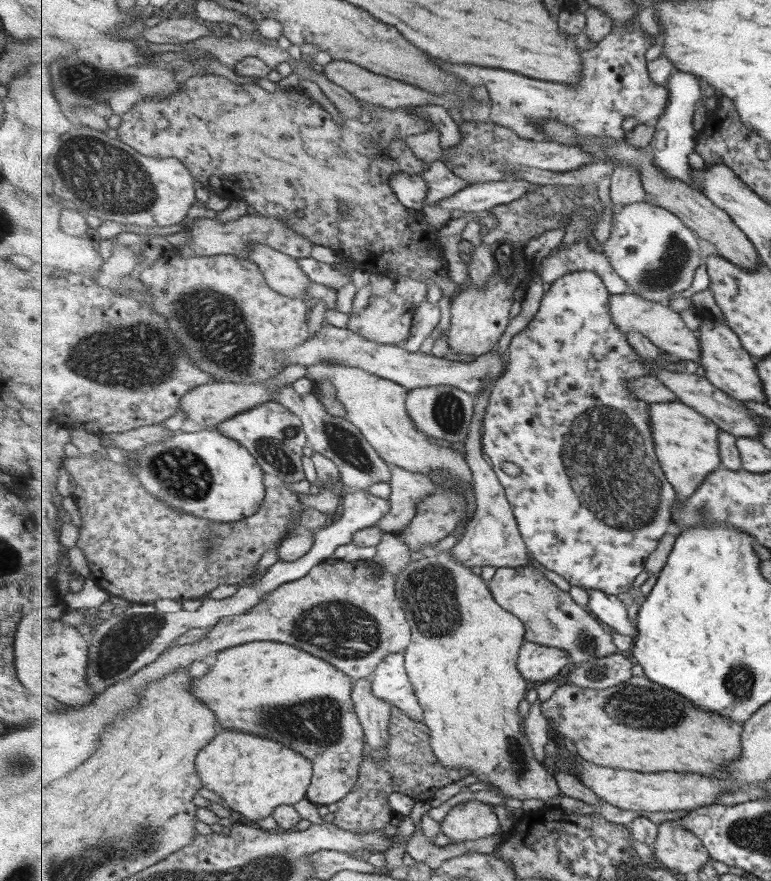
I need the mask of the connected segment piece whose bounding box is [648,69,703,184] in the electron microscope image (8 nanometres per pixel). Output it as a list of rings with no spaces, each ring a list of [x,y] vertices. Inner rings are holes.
[[[677,72],[668,81],[667,88],[670,90],[670,102],[663,113],[663,117],[659,119],[656,125],[656,133],[652,138],[649,150],[655,155],[655,162],[658,167],[671,178],[682,180],[687,184],[691,184],[689,154],[697,152],[698,136],[701,132],[695,131],[693,128],[693,116],[697,110],[697,103],[701,100],[701,90],[703,84],[697,76],[693,74],[683,74]]]

